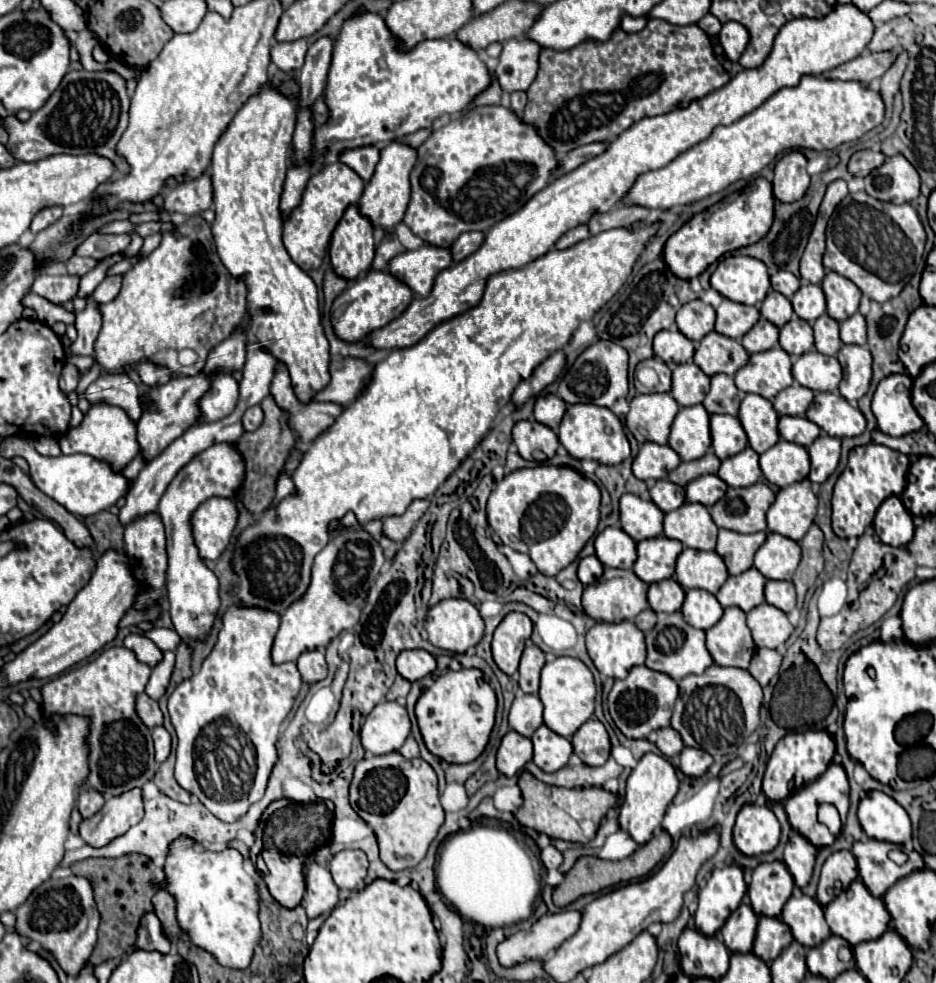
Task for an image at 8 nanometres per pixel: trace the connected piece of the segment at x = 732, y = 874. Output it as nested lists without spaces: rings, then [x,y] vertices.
[[[738,865],[714,869],[706,887],[698,893],[698,909],[694,913],[696,927],[704,935],[716,935],[728,915],[742,903],[746,895],[744,871]]]

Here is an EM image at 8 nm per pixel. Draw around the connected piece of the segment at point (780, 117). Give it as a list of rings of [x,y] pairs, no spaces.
[[[806,75],[806,77],[802,77],[800,85],[776,91],[758,109],[754,109],[752,113],[734,121],[732,125],[716,127],[708,139],[704,139],[698,145],[690,147],[688,151],[680,153],[666,167],[642,173],[634,181],[630,191],[624,195],[622,203],[646,207],[646,209],[662,209],[662,211],[682,207],[688,203],[696,203],[700,199],[706,199],[706,197],[726,189],[728,185],[732,185],[738,179],[748,179],[748,177],[756,175],[768,163],[772,163],[776,159],[776,155],[780,155],[780,153],[786,153],[790,149],[802,149],[802,147],[816,149],[816,151],[834,149],[842,143],[860,139],[864,133],[868,133],[870,129],[880,125],[882,119],[884,119],[884,103],[876,91],[866,89],[856,81],[832,81],[832,79],[824,79],[824,77]]]

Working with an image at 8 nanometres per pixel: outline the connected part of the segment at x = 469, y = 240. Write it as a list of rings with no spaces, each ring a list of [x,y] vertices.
[[[468,231],[468,233],[462,233],[452,245],[450,245],[450,255],[452,255],[452,261],[458,263],[462,259],[466,259],[468,255],[472,255],[484,241],[484,233],[480,231]]]

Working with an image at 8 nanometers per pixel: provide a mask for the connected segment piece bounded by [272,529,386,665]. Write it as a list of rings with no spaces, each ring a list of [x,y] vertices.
[[[344,531],[336,535],[314,559],[312,581],[306,595],[292,603],[280,619],[280,629],[272,645],[272,663],[296,661],[304,651],[326,649],[334,637],[342,631],[352,629],[366,605],[366,595],[374,579],[384,567],[382,547],[364,531]]]

